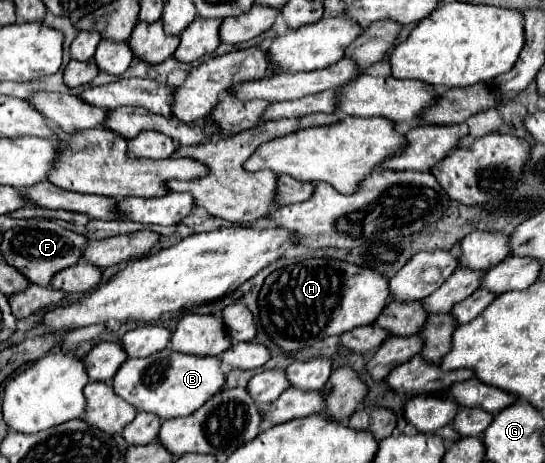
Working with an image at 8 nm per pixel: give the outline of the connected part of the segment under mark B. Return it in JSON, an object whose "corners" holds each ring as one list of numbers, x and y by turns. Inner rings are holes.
{"corners":[[170,347,144,359,126,361,114,375,112,387,118,397,144,413,156,413,160,419,186,417,202,407,224,385,224,371,218,357,194,357,174,353]]}

